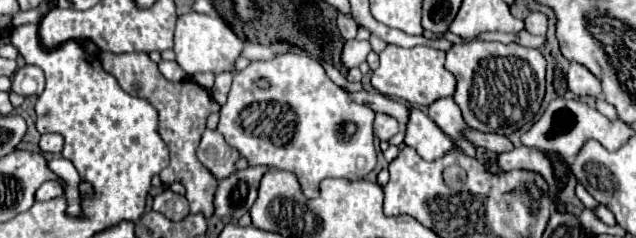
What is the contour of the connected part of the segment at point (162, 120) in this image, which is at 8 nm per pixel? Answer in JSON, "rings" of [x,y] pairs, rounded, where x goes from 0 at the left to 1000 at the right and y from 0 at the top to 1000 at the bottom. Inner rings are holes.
{"rings":[[[157,223],[157,265],[164,298],[182,324],[192,382],[198,382],[208,408],[236,424],[239,450],[248,466],[248,559],[267,634],[267,685],[261,710],[252,718],[252,752],[258,777],[283,761],[292,786],[292,836],[299,853],[299,887],[302,895],[318,887],[330,920],[336,903],[336,811],[343,769],[308,668],[308,626],[324,542],[321,525],[324,492],[330,475],[346,466],[346,441],[305,332],[286,332],[277,349],[258,332],[258,315],[248,298],[248,273],[230,223],[189,223],[189,231]]]}

